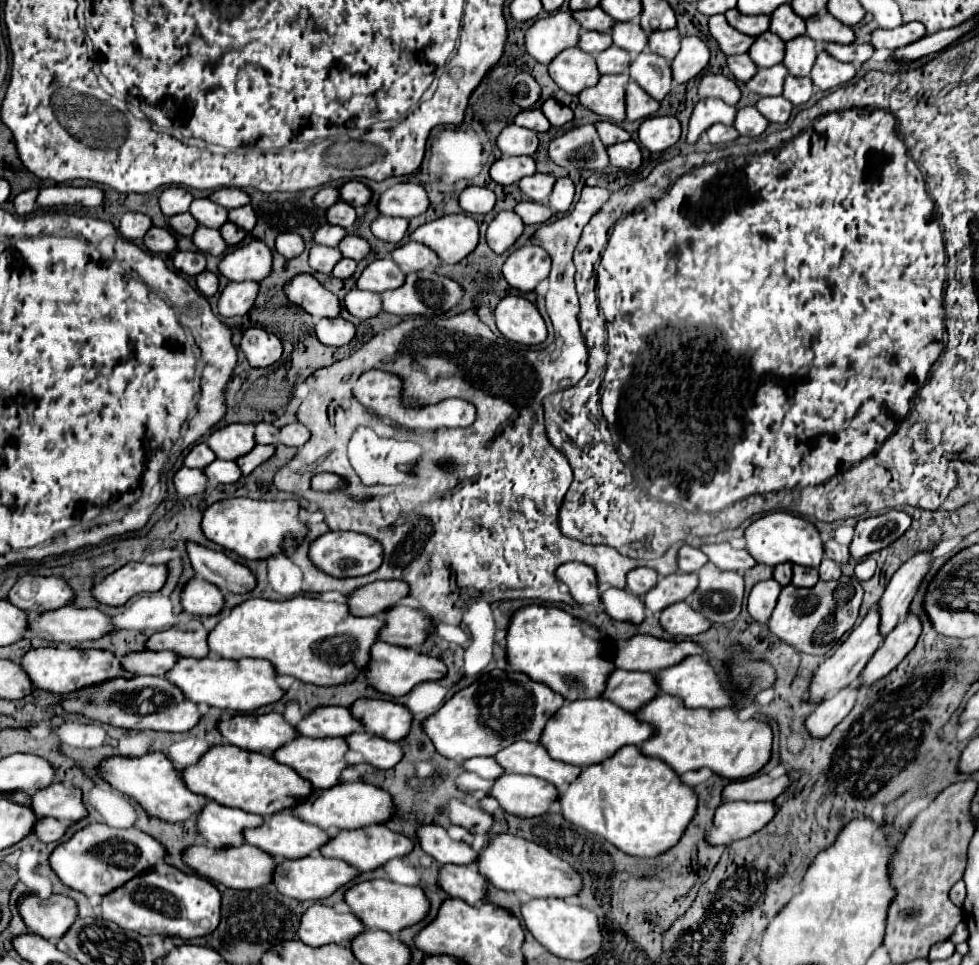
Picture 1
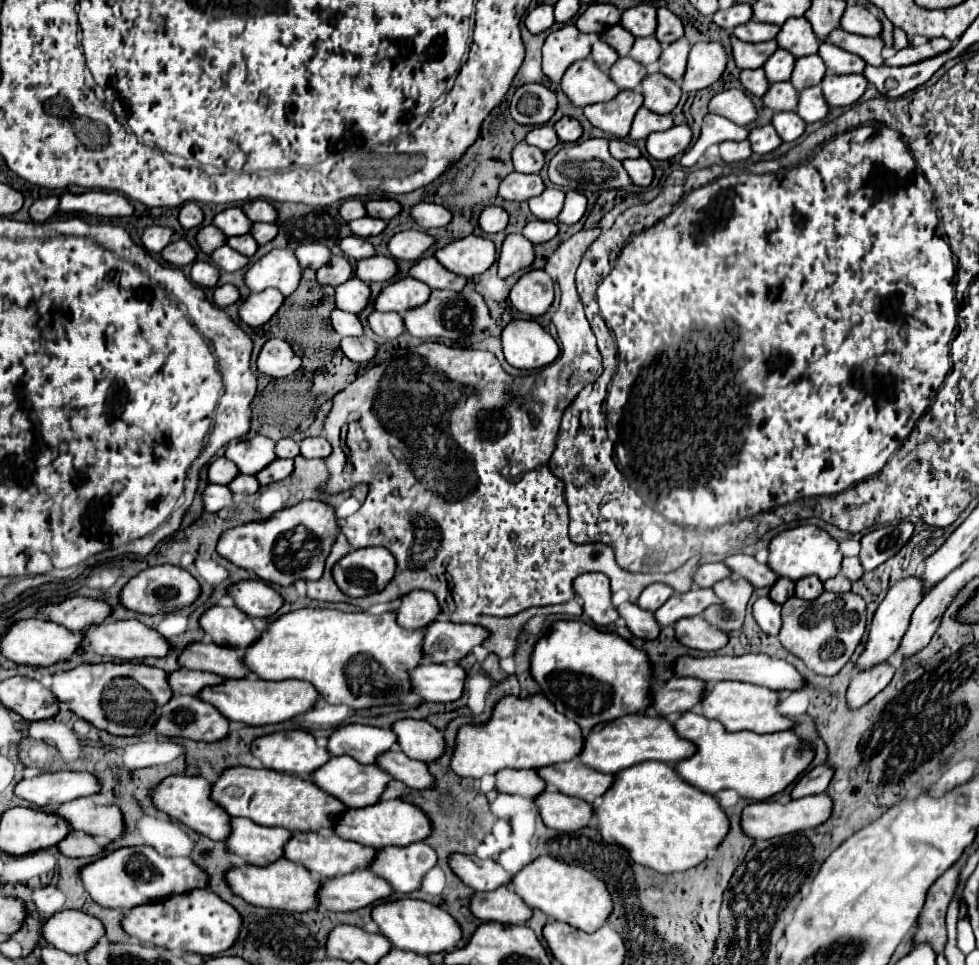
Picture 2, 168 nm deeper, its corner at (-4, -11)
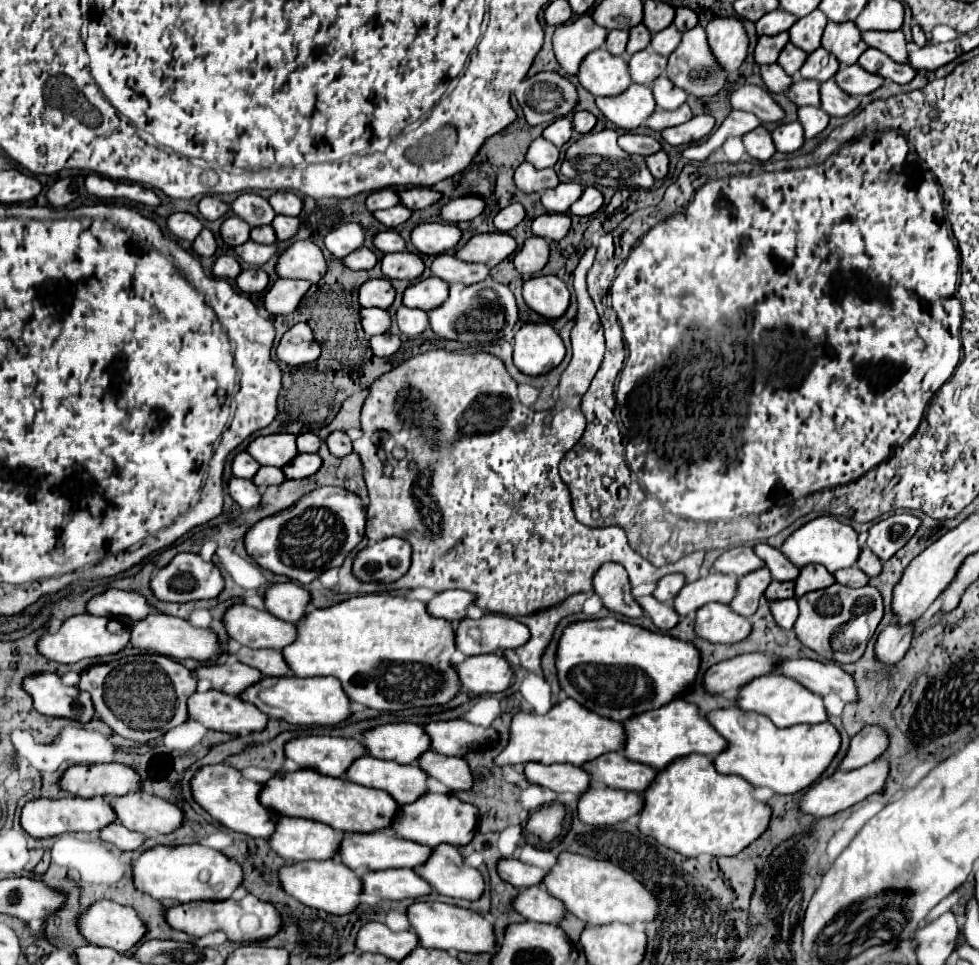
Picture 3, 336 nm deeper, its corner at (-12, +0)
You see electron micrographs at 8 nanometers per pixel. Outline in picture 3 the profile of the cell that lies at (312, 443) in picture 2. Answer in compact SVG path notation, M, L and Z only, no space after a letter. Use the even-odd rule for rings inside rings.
M332 432L328 438L326 438L326 444L328 444L328 450L334 454L334 456L346 456L352 452L352 442L350 438L346 436L346 432Z

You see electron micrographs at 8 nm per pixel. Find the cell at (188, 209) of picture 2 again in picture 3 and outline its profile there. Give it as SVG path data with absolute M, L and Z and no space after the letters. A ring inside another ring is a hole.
M204 196L198 202L198 212L206 218L206 220L218 220L220 216L224 216L228 210L228 204L224 204L222 200L218 200L216 196Z

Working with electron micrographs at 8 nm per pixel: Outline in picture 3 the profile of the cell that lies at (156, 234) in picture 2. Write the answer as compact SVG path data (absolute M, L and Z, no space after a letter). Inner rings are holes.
M176 212L176 214L170 214L168 220L166 220L166 228L170 230L172 236L180 238L180 240L186 240L186 242L192 242L192 238L196 238L202 230L202 224L198 218L194 218L192 214L186 214L186 212Z

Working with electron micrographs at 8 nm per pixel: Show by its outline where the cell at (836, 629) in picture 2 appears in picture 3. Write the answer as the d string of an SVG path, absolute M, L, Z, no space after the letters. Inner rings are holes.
M832 584L822 590L808 592L796 600L800 608L800 616L794 624L798 640L822 658L840 664L852 664L864 654L864 648L872 638L884 612L882 596L874 586L848 588L842 584Z

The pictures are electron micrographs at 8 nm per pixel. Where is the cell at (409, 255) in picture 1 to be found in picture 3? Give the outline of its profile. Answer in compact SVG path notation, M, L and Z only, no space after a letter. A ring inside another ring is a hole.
M440 254L432 260L432 266L430 266L430 272L438 278L442 278L444 282L448 284L454 284L454 282L460 282L460 284L474 284L474 282L480 282L488 276L490 268L486 264L468 264L468 262L462 262L458 258L454 258L452 254Z

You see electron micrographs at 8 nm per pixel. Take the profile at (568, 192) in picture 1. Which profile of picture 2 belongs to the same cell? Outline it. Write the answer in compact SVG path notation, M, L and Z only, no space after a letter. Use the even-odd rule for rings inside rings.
M568 191L566 193L566 201L564 201L564 209L562 209L558 221L566 223L566 225L578 223L584 217L584 213L586 213L586 203L588 201L586 201L586 197L582 193Z

